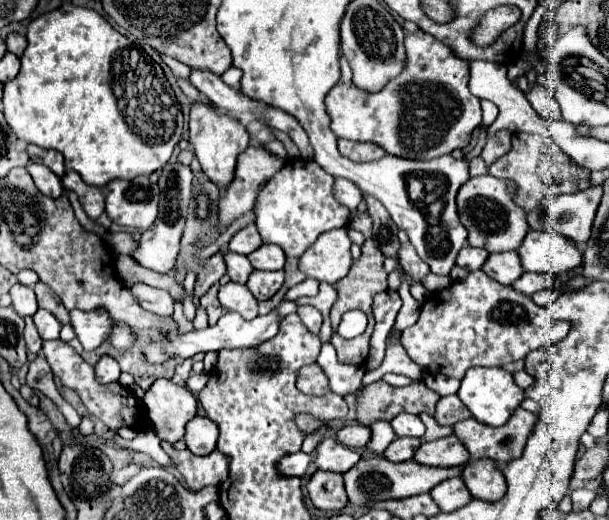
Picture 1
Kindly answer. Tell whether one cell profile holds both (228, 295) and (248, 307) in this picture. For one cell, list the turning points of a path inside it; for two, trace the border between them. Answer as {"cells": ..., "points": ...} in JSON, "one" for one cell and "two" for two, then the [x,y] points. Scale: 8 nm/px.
{"cells":"one","points":[[240,296]]}

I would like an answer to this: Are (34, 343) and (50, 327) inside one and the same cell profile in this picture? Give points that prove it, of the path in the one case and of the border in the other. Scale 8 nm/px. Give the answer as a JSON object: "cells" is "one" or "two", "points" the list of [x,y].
{"cells":"two","points":[[33,317],[34,324],[36,325],[36,328],[38,329],[38,332],[40,333],[40,336],[42,337],[43,341]]}

